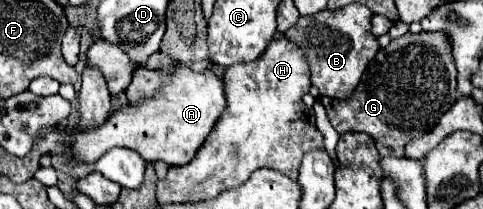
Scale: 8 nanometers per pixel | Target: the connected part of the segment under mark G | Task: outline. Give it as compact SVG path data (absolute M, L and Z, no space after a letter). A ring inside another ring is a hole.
M405 33L375 55L351 99L337 101L321 97L319 101L327 109L327 117L337 133L363 131L375 139L381 157L405 157L405 145L429 133L439 117L453 105L457 89L455 77L457 69L451 57L451 45L447 45L443 33Z

